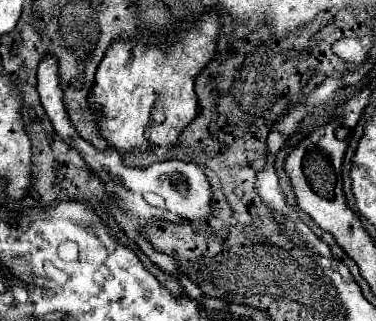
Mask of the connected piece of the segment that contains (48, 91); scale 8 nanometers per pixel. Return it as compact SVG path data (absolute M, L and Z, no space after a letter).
M47 55L39 63L39 93L43 93L43 101L51 101L51 97L63 97L63 91L59 89L59 75L57 75L57 61Z

